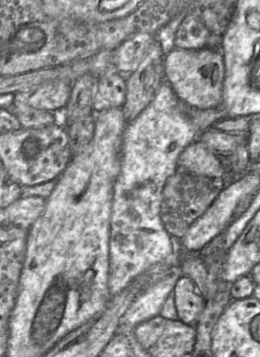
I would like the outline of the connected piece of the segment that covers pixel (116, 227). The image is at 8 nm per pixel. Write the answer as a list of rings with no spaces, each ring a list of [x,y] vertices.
[[[164,80],[155,98],[135,120],[127,124],[122,135],[120,149],[121,169],[113,187],[110,221],[109,292],[113,297],[127,288],[136,277],[148,269],[158,271],[150,275],[151,286],[134,299],[120,318],[119,331],[133,331],[141,322],[158,316],[165,300],[172,294],[176,282],[183,276],[179,269],[179,252],[181,250],[177,246],[176,240],[165,229],[160,216],[162,192],[165,183],[178,169],[177,162],[181,152],[195,140],[198,140],[198,136],[201,133],[196,125],[184,114],[183,105],[186,104],[177,97],[171,85]]]

